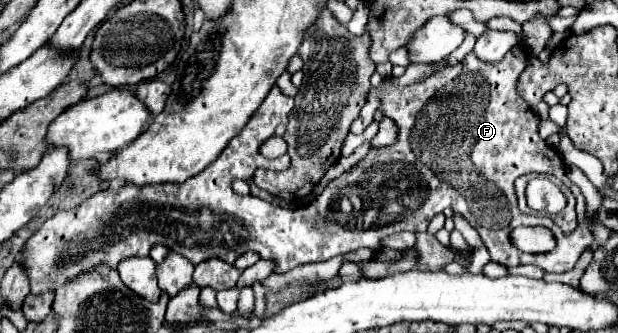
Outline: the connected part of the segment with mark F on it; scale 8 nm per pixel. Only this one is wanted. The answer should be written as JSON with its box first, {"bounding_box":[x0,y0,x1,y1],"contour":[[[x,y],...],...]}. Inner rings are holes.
{"bounding_box":[21,45,595,295],"contour":[[[517,45],[513,51],[509,51],[499,63],[487,63],[487,61],[481,61],[473,53],[467,53],[461,63],[431,75],[423,83],[415,83],[409,87],[381,87],[381,93],[379,93],[381,109],[399,127],[397,141],[389,147],[369,149],[365,159],[361,159],[355,167],[351,167],[341,177],[333,179],[313,203],[301,209],[281,209],[277,205],[271,205],[251,195],[249,197],[237,195],[231,189],[231,183],[235,179],[253,176],[257,167],[282,171],[290,165],[290,157],[279,157],[275,161],[269,161],[259,155],[259,145],[275,133],[275,127],[279,123],[287,123],[287,115],[293,109],[293,97],[283,95],[273,85],[273,89],[263,99],[263,103],[253,113],[253,117],[247,121],[243,131],[235,135],[229,141],[229,145],[223,149],[223,153],[217,157],[217,161],[209,165],[205,171],[201,171],[197,177],[181,185],[165,183],[165,185],[135,187],[127,183],[119,189],[105,189],[105,191],[95,193],[81,205],[67,211],[59,211],[57,215],[47,219],[43,227],[25,243],[25,253],[21,255],[21,263],[27,269],[27,275],[31,281],[31,293],[39,295],[43,291],[55,291],[57,285],[63,285],[65,281],[71,281],[79,273],[93,269],[97,263],[105,263],[111,269],[115,269],[121,259],[147,257],[151,245],[155,243],[161,243],[169,247],[171,251],[181,253],[193,265],[211,257],[223,259],[227,263],[235,263],[239,253],[251,249],[251,251],[257,251],[263,259],[275,259],[277,273],[287,273],[295,265],[327,261],[335,255],[357,251],[361,247],[379,251],[379,241],[383,237],[397,233],[401,229],[425,231],[429,221],[437,213],[441,213],[445,207],[451,207],[453,211],[461,213],[471,223],[471,227],[479,231],[485,247],[489,249],[491,261],[507,265],[507,267],[531,263],[551,273],[565,273],[573,269],[579,255],[595,239],[589,227],[583,223],[587,205],[585,205],[585,197],[581,189],[567,177],[561,155],[557,151],[553,153],[553,149],[549,149],[545,141],[539,137],[537,133],[539,117],[531,111],[529,105],[525,105],[525,101],[515,91],[517,79],[521,75],[521,69],[525,69],[527,59],[529,55],[523,45]],[[525,173],[553,175],[573,191],[573,195],[577,197],[577,215],[579,215],[579,225],[573,233],[567,235],[553,221],[541,221],[539,217],[521,213],[517,209],[515,179]],[[533,225],[549,227],[553,231],[557,239],[557,247],[551,253],[543,253],[543,255],[523,253],[511,243],[509,237],[513,229],[533,227]]]}

